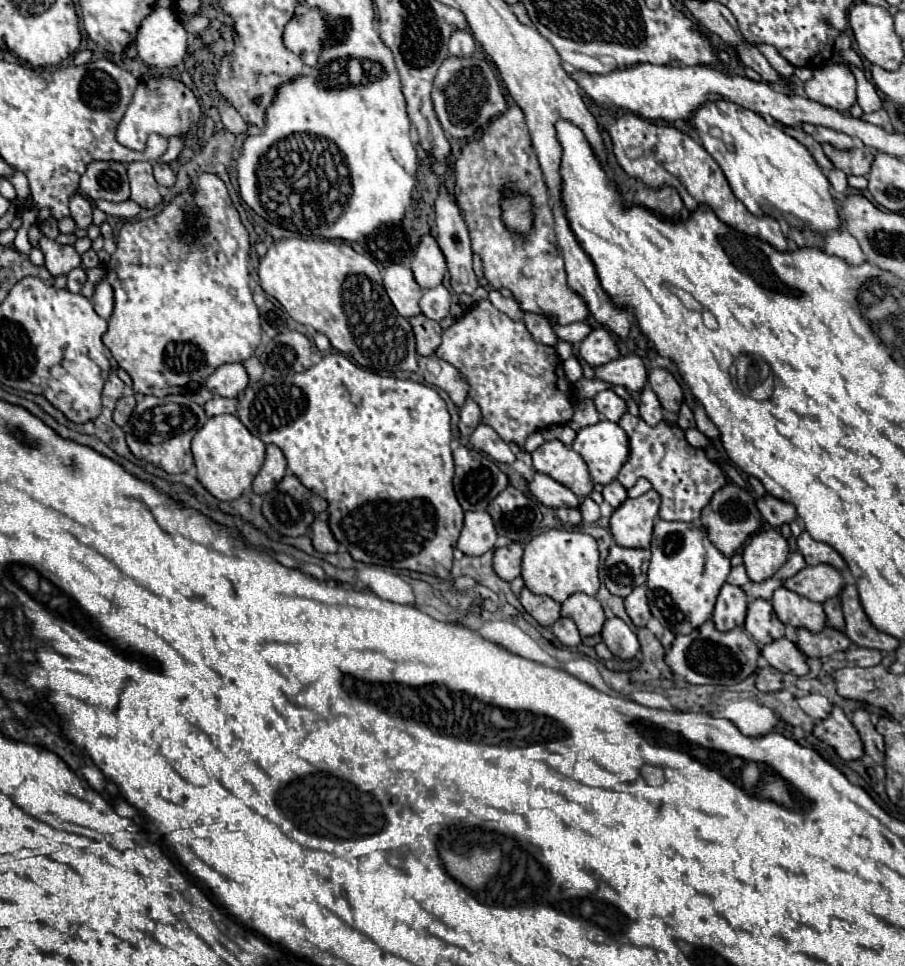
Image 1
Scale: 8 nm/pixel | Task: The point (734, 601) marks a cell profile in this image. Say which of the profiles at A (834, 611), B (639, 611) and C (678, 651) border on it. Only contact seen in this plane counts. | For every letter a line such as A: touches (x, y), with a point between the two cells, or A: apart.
A: apart
B: apart
C: touches (720, 630)

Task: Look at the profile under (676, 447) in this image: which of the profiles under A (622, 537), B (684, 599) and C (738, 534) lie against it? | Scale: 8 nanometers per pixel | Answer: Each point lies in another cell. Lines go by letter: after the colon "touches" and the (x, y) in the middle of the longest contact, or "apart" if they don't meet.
A: touches (659, 498)
B: touches (677, 520)
C: touches (710, 500)

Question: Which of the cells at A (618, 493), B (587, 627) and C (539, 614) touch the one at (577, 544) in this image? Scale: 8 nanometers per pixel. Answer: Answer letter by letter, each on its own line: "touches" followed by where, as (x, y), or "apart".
A: apart
B: touches (578, 592)
C: touches (542, 595)

